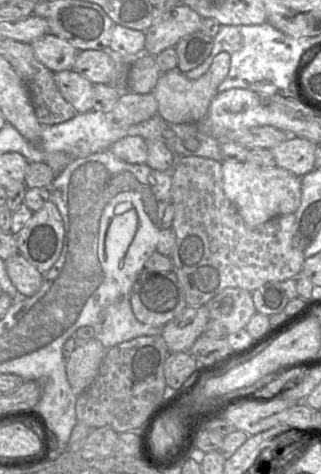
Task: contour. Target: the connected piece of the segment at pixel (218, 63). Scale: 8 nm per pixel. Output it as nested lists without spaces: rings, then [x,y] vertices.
[[[220,52],[209,69],[198,79],[190,80],[178,69],[162,72],[152,94],[158,104],[157,114],[168,123],[196,123],[207,117],[213,98],[219,93],[218,86],[226,78],[230,69],[231,57],[227,52]]]

